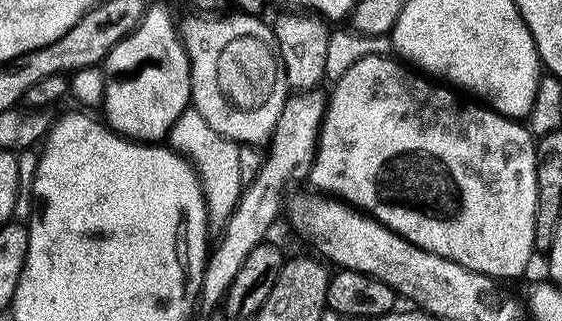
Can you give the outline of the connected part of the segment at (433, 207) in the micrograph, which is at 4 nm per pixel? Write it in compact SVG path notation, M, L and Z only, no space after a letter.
M390 56L361 58L360 62L349 67L346 74L335 79L332 86L334 89L329 89L326 113L322 119L322 133L318 136L318 153L308 177L308 184L314 187L311 189L331 198L337 198L360 212L365 212L373 220L380 221L385 228L390 228L398 236L420 246L420 250L440 254L440 258L448 258L487 278L518 276L529 266L530 255L534 256L536 252L533 234L536 230L537 214L536 166L538 165L538 150L535 137L525 123L512 120L508 116L502 116L482 102L469 104L466 100L458 101L459 93L457 91L411 70L405 63Z

